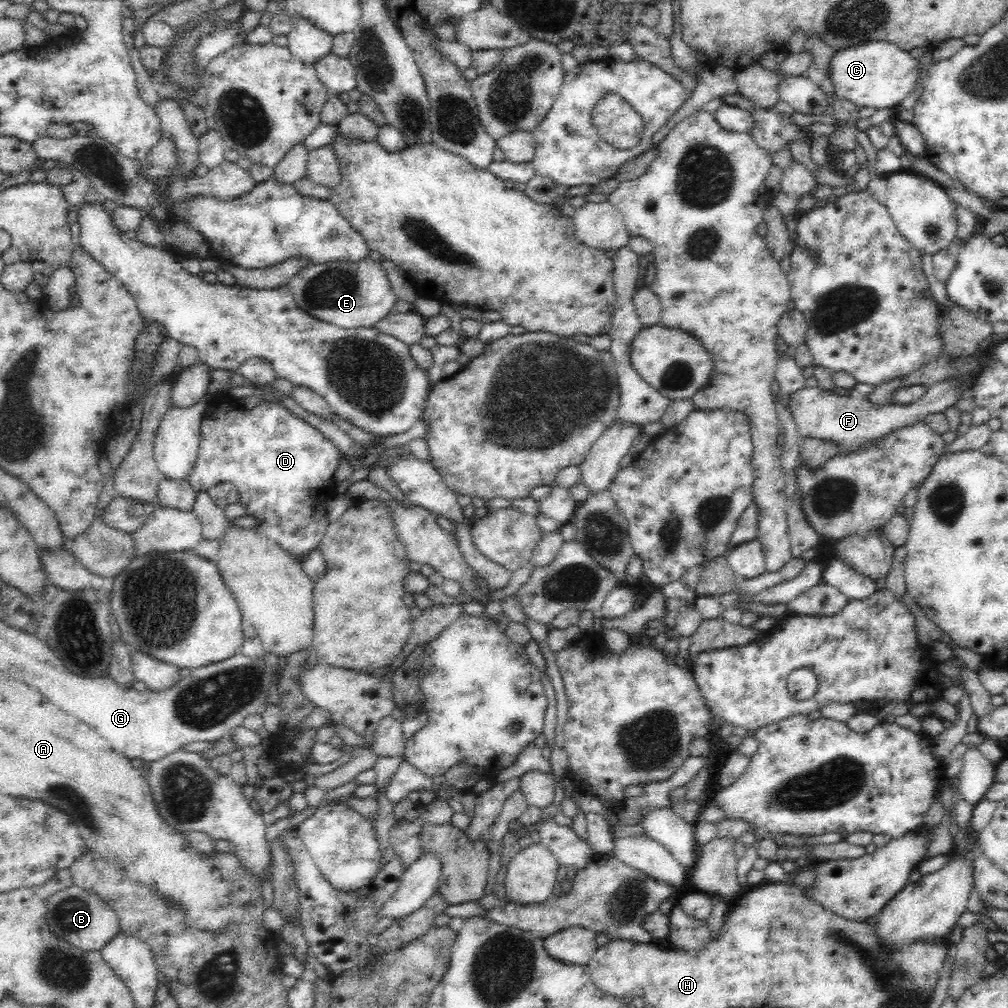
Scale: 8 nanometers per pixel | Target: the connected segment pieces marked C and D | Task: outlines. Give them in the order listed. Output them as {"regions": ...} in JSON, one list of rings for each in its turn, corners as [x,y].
{"regions":[[[[866,41],[843,49],[836,49],[828,65],[829,79],[833,84],[833,94],[844,98],[858,107],[875,109],[894,108],[902,104],[902,100],[911,92],[918,78],[918,59],[910,55],[910,51],[902,50],[893,42]]],[[[269,397],[264,398],[261,404],[252,410],[239,407],[232,410],[208,408],[201,420],[197,455],[196,466],[190,470],[187,478],[195,491],[207,491],[220,482],[231,482],[239,492],[239,504],[244,507],[246,514],[258,519],[259,524],[254,529],[260,535],[276,541],[276,544],[294,558],[306,555],[319,546],[329,522],[326,513],[314,514],[314,504],[325,504],[329,498],[326,498],[326,494],[314,490],[324,490],[326,486],[335,484],[334,472],[345,455],[315,426],[293,415],[282,404],[271,402]]]]}

